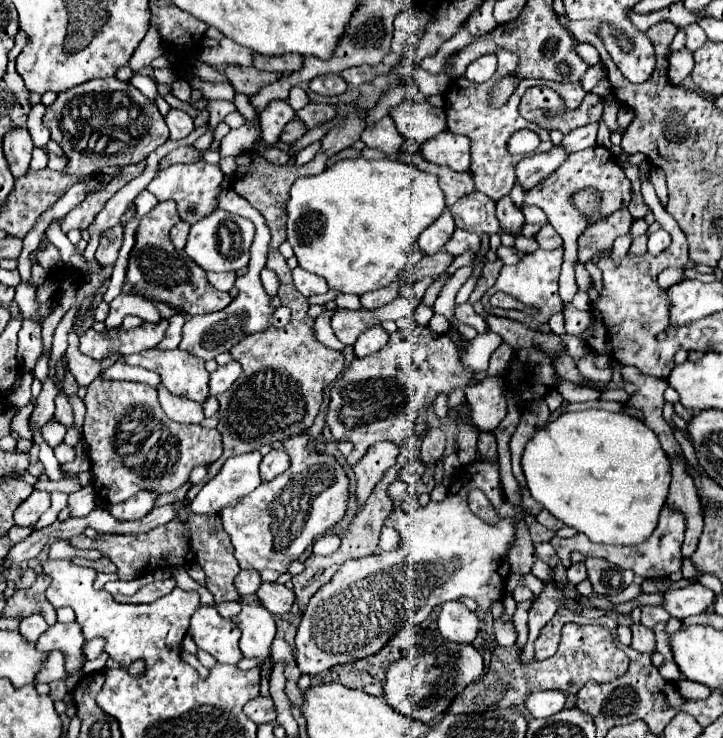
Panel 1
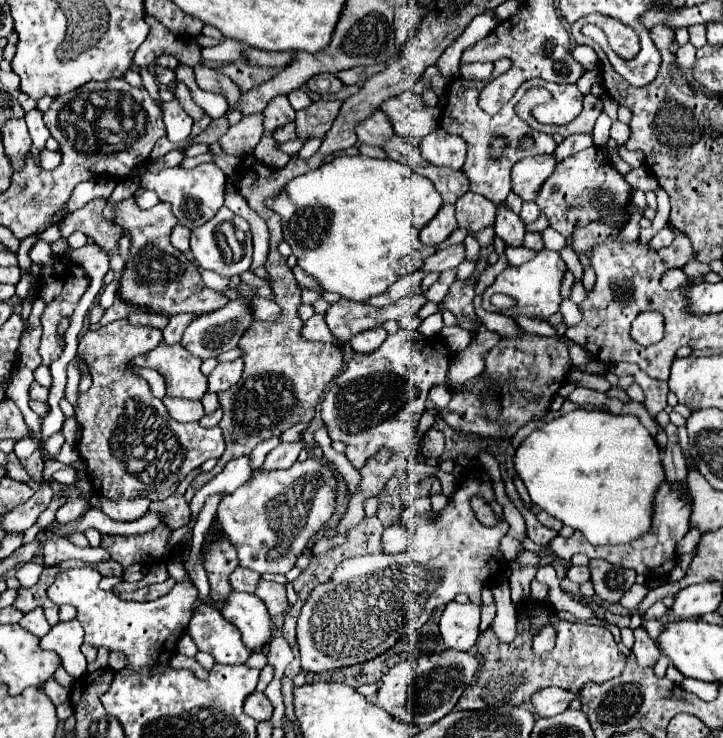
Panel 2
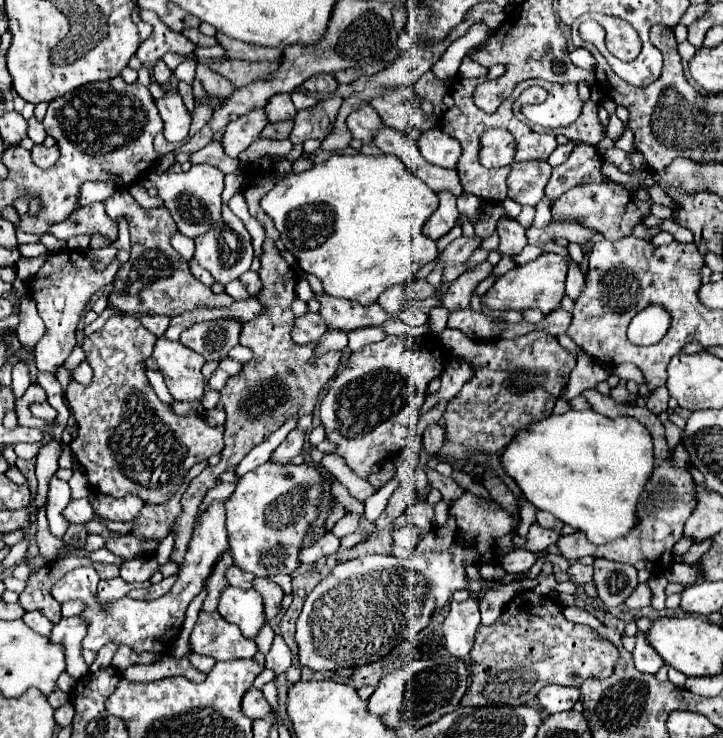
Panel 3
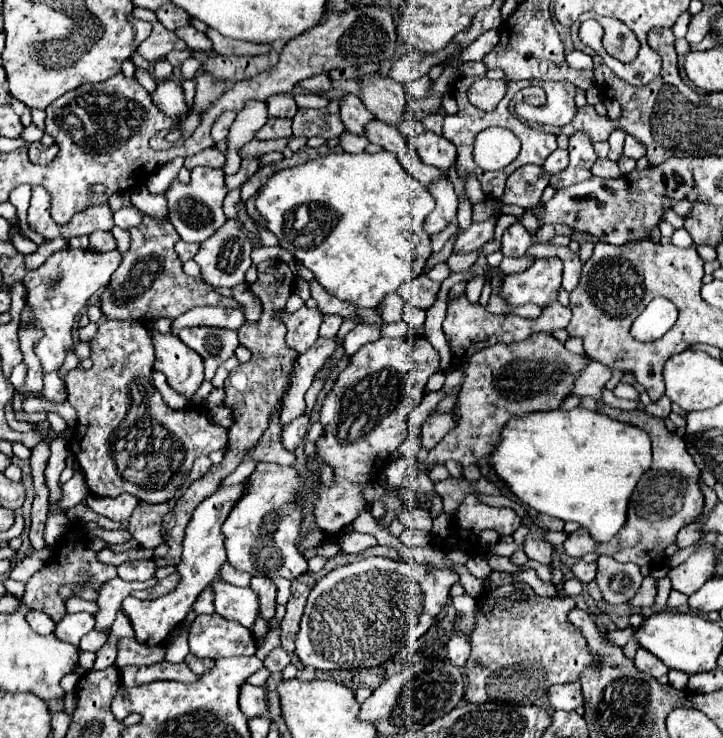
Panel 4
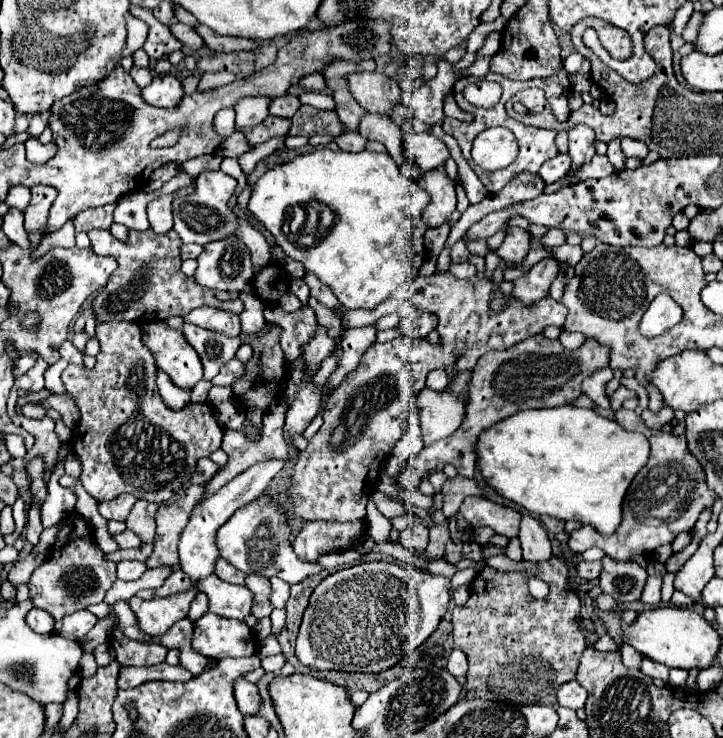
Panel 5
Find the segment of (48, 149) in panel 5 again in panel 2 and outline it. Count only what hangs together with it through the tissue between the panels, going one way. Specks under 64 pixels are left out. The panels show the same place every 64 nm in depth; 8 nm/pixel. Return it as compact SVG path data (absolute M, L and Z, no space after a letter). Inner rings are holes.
M42 148L40 150L40 166L45 170L53 170L60 164L62 160L62 155L59 150L46 150Z

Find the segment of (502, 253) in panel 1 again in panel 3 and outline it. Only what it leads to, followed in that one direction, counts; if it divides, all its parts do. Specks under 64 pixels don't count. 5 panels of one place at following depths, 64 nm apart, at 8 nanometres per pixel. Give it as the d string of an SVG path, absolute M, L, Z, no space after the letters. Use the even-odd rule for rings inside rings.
M526 246L518 256L514 256L514 260L516 260L516 264L526 264L526 262L538 258L540 254L542 254L540 246Z

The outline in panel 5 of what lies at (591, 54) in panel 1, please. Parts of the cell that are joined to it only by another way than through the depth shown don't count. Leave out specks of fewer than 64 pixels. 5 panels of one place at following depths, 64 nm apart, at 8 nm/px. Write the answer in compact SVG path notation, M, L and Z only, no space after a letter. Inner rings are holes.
M578 52L570 54L566 60L564 60L564 68L568 70L568 74L588 74L590 72L590 64L584 56L580 56Z

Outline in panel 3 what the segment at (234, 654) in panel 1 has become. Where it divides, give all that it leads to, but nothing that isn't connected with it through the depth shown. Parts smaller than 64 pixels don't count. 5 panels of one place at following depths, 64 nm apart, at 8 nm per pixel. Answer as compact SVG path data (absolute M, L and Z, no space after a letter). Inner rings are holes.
M200 612L190 634L192 652L212 656L214 660L252 658L258 648L254 640L242 636L236 624L228 624L218 612Z

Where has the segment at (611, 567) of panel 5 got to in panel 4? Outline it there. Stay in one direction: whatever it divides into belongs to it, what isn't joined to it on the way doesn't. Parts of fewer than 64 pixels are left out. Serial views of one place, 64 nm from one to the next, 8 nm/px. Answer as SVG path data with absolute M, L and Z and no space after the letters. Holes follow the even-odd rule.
M610 556L598 558L596 582L602 590L602 598L608 604L624 604L634 598L642 584L642 574L636 564L620 564Z

